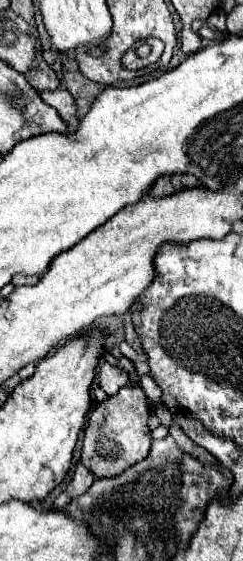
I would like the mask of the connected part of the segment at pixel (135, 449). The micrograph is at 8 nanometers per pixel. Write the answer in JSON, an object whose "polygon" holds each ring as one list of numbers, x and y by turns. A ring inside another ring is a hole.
{"polygon":[[135,385,123,387,115,397,97,403,87,419,81,463,85,463,89,471,93,471,93,477,115,477,127,467,143,461,151,449,151,431,147,419,147,397,143,389]]}

